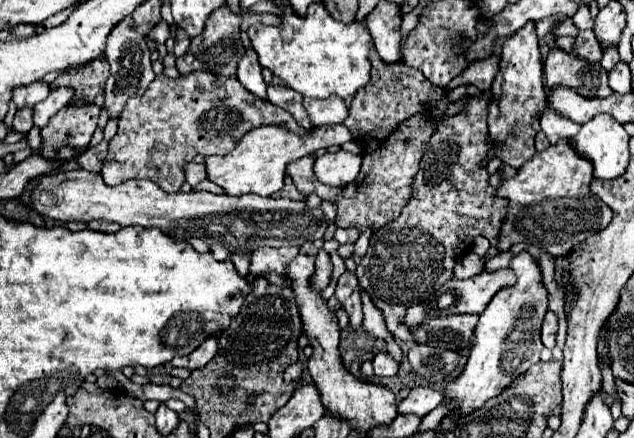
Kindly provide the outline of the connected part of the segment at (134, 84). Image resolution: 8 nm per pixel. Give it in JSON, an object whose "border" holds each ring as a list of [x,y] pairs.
{"border":[[[133,16],[123,18],[107,36],[107,46],[105,46],[105,58],[111,64],[111,76],[105,84],[105,102],[101,106],[101,110],[109,112],[111,120],[117,120],[119,114],[125,108],[125,102],[133,96],[141,96],[145,94],[147,86],[153,82],[155,74],[151,68],[151,52],[147,48],[147,38],[141,36],[135,30],[135,20]]]}

